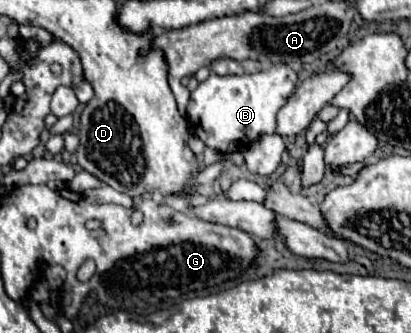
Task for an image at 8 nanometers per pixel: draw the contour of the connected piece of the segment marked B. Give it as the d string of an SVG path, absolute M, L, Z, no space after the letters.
M273 64L261 72L243 76L211 74L195 92L191 92L187 108L191 132L221 154L243 150L243 146L263 134L275 134L277 112L295 90L297 78L297 72L289 64Z

